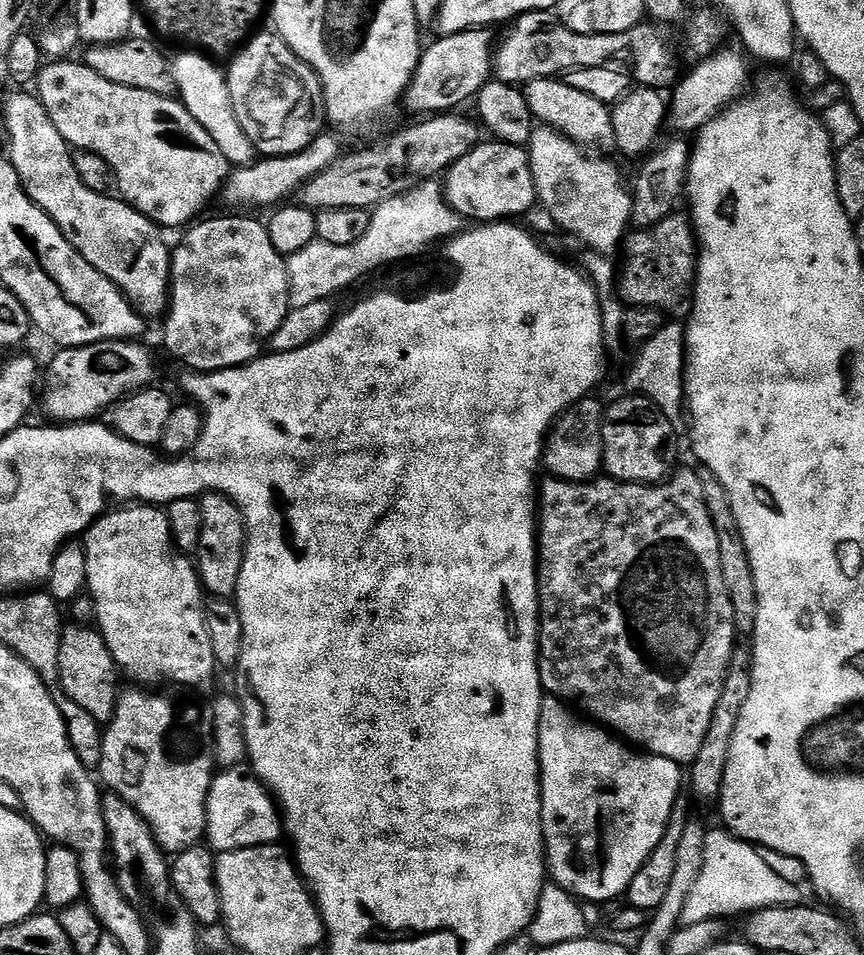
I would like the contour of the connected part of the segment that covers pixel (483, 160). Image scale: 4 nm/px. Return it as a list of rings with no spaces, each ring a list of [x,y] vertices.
[[[495,138],[489,139],[487,142],[477,144],[458,162],[454,162],[448,167],[442,180],[444,196],[447,198],[450,207],[461,218],[465,221],[472,220],[468,222],[504,222],[509,218],[520,218],[516,216],[530,211],[532,207],[535,209],[538,204],[534,174],[530,170],[528,153],[518,144],[504,144]]]

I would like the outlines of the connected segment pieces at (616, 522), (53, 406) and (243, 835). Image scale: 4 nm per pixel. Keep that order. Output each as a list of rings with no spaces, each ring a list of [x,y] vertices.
[[[681,467],[673,471],[672,475],[663,484],[628,484],[625,480],[611,478],[597,478],[586,484],[566,482],[555,478],[548,478],[538,488],[538,555],[536,558],[536,581],[540,591],[540,687],[549,696],[557,696],[559,700],[587,714],[595,723],[611,730],[617,737],[623,738],[629,745],[643,750],[653,756],[670,758],[681,766],[691,765],[698,750],[702,750],[702,742],[706,742],[706,730],[710,730],[710,718],[714,718],[714,706],[718,706],[718,694],[722,694],[722,682],[728,673],[732,661],[732,654],[738,647],[738,633],[734,606],[730,602],[730,594],[726,590],[726,582],[722,578],[722,558],[718,550],[718,534],[714,530],[714,522],[710,518],[710,510],[706,506],[706,494],[702,490],[702,478],[699,471]]]
[[[107,340],[94,342],[90,346],[60,348],[57,356],[49,362],[42,376],[42,404],[44,412],[52,422],[88,422],[99,414],[107,413],[112,405],[124,396],[130,396],[140,389],[149,387],[156,376],[156,360],[146,345],[136,340]]]
[[[226,768],[212,777],[206,798],[206,844],[213,853],[276,844],[282,836],[282,813],[272,795],[251,771]]]

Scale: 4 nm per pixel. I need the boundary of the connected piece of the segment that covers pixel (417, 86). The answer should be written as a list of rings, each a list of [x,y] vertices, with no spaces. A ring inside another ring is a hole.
[[[475,28],[462,34],[440,36],[432,45],[423,49],[420,64],[412,73],[406,93],[406,104],[412,112],[420,114],[448,114],[459,104],[475,98],[483,84],[494,72],[494,39],[491,31]]]

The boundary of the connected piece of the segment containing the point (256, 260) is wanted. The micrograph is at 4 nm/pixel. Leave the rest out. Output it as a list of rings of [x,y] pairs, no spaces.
[[[216,216],[213,220],[202,220],[193,223],[183,233],[185,236],[181,238],[180,245],[177,248],[175,245],[170,252],[172,258],[170,299],[167,313],[162,320],[162,323],[164,323],[164,348],[174,359],[181,360],[186,366],[185,369],[193,372],[221,372],[223,368],[241,368],[242,365],[257,359],[265,351],[274,330],[278,330],[278,326],[282,326],[282,322],[290,310],[288,302],[288,295],[290,294],[288,262],[281,252],[274,250],[274,242],[270,242],[270,234],[261,221],[259,224],[258,221],[251,220],[248,216]]]

